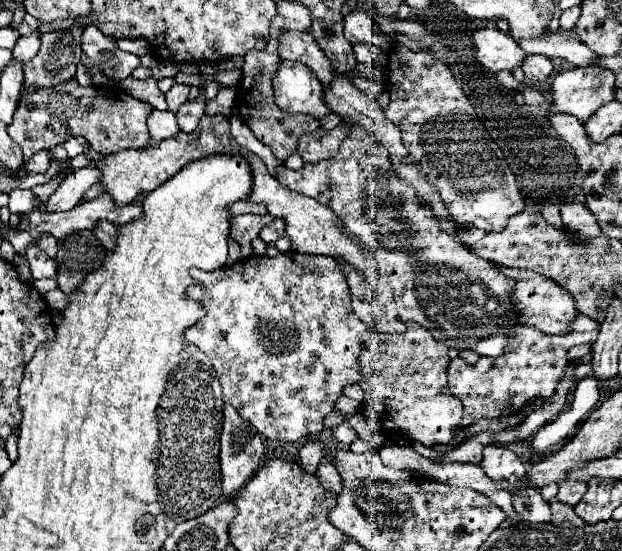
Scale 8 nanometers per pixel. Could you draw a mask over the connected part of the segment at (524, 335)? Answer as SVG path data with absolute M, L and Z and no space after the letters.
M578 317L572 321L570 329L564 335L546 335L538 329L514 327L512 339L504 347L504 353L498 357L480 357L474 365L468 365L464 359L456 357L448 367L448 385L450 391L460 397L464 405L464 417L458 423L458 431L476 423L478 419L498 419L506 415L520 413L528 403L536 399L548 399L554 395L558 379L562 377L568 359L566 353L574 345L594 343L600 323Z

